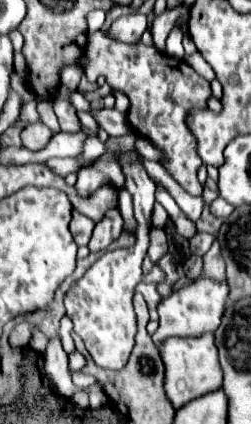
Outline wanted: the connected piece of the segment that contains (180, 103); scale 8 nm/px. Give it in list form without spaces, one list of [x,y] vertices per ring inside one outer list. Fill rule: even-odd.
[[[103,31],[88,34],[85,55],[87,63],[83,65],[83,73],[89,82],[96,82],[99,76],[103,76],[113,89],[123,91],[129,97],[131,107],[127,119],[133,131],[151,139],[165,153],[165,169],[187,193],[201,195],[203,189],[197,181],[197,169],[203,161],[197,153],[197,139],[187,125],[187,115],[195,107],[207,109],[207,99],[211,97],[209,81],[197,75],[183,59],[163,55],[155,47],[147,47],[143,43],[117,43]]]

